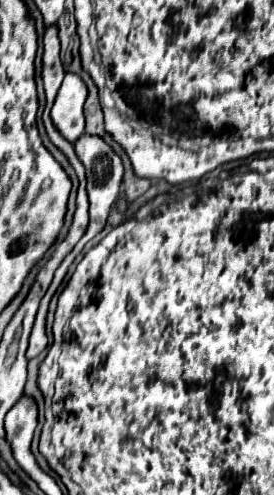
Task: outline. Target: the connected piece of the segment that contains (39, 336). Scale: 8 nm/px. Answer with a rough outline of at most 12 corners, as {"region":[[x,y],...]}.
{"region":[[51,293],[43,297],[27,347],[27,357],[37,357],[47,347],[45,317]]}

